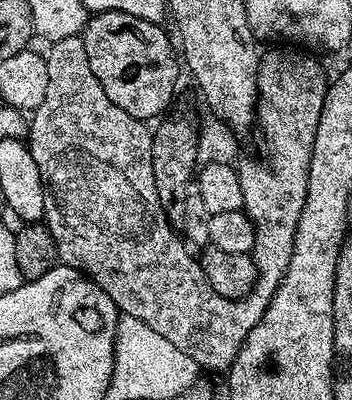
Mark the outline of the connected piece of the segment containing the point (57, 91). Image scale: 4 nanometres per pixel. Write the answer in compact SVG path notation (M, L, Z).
M80 36L62 38L49 48L52 49L46 52L46 98L42 98L42 106L31 113L26 143L34 154L34 162L38 162L38 174L44 183L43 223L48 225L50 234L56 239L59 263L89 276L99 288L106 290L106 294L110 294L123 315L146 322L150 330L162 334L162 338L178 346L182 354L190 354L201 369L213 368L220 374L227 373L250 330L254 330L262 314L266 314L266 306L270 306L293 254L294 234L297 233L298 218L305 206L309 186L314 138L317 137L318 121L328 92L328 77L321 64L311 53L292 46L274 46L261 55L256 75L256 124L264 136L262 150L268 158L244 156L236 164L242 187L242 210L255 230L250 255L255 262L256 284L252 293L243 300L231 300L222 298L222 294L218 294L218 290L214 290L214 286L200 275L199 259L195 255L188 256L189 245L168 223L162 202L158 200L158 186L154 186L149 125L126 114L126 110L114 106L114 102L106 98L102 82L98 82L94 70L90 70L90 58L86 58L86 46Z

